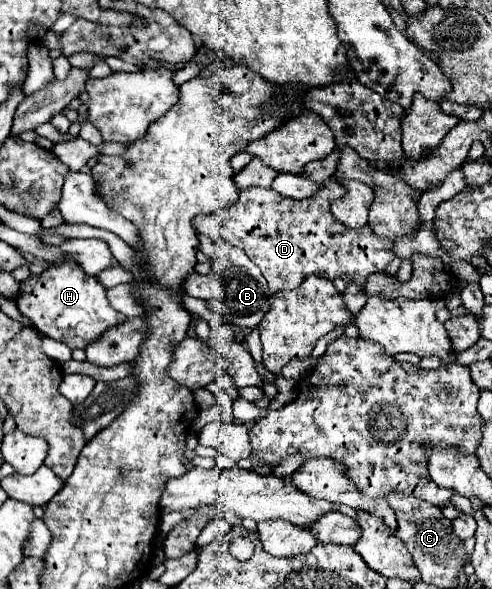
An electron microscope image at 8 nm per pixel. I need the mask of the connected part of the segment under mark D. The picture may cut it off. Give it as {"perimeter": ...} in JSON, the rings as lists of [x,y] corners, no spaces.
{"perimeter":[[[328,180],[328,186],[306,200],[292,200],[276,194],[274,190],[242,190],[238,202],[210,216],[196,216],[192,226],[196,234],[208,236],[214,243],[222,238],[232,246],[238,246],[260,268],[272,292],[284,288],[296,288],[308,274],[316,274],[328,280],[342,278],[364,288],[370,274],[382,272],[394,258],[390,252],[392,242],[376,238],[368,225],[353,229],[338,222],[330,212],[330,204],[346,194],[346,189],[336,180]]]}

